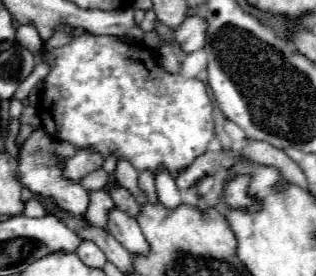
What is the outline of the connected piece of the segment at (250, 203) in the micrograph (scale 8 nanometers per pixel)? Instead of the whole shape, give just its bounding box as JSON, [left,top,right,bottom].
[221,175,261,211]

